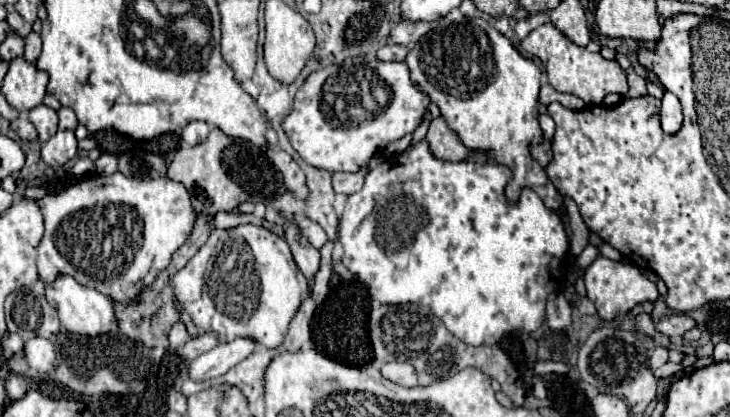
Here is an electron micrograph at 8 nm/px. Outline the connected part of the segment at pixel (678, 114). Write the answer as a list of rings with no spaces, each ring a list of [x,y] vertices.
[[[664,92],[662,98],[662,130],[666,134],[676,134],[682,128],[682,108],[680,100],[672,92]]]

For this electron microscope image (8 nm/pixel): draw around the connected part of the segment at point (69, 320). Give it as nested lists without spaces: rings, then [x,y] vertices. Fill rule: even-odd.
[[[62,274],[50,286],[46,286],[46,300],[56,308],[60,322],[68,332],[82,334],[82,336],[100,336],[100,334],[108,334],[108,332],[116,330],[116,326],[118,326],[112,300],[94,288],[86,288],[86,286],[78,284],[70,276]]]

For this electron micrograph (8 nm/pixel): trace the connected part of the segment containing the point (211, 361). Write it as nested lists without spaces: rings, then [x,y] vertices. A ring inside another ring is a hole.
[[[236,338],[232,342],[218,344],[210,352],[206,352],[190,362],[188,376],[196,382],[218,378],[218,376],[226,374],[232,366],[242,362],[254,348],[256,348],[256,342],[248,340],[248,338]]]

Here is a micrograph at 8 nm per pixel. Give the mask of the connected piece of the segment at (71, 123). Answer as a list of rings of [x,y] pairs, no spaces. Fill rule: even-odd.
[[[60,108],[60,110],[58,110],[58,116],[60,116],[60,128],[62,128],[62,130],[76,130],[78,118],[76,118],[74,110],[70,110],[70,108]]]

